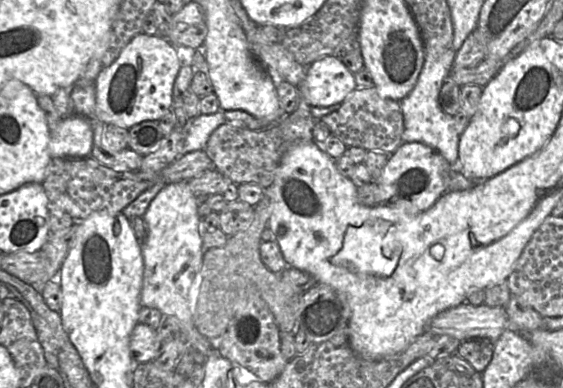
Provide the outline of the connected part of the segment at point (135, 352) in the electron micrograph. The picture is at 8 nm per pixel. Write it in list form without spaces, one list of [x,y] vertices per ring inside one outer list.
[[[137,323],[130,339],[131,355],[135,363],[148,363],[155,360],[162,349],[163,343],[157,331],[150,326]]]

